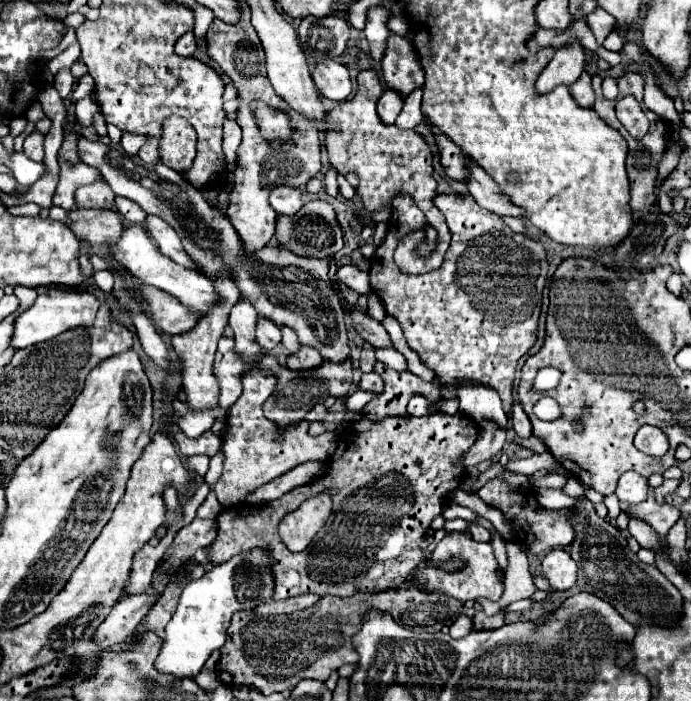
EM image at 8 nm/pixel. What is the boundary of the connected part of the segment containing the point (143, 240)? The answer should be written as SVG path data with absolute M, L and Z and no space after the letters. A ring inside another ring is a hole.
M124 226L122 236L118 242L108 246L112 258L126 270L130 272L134 278L138 278L142 284L160 288L172 296L176 296L182 304L186 304L192 310L198 312L208 312L214 304L218 304L218 294L214 292L214 284L212 278L202 276L196 270L188 270L182 268L180 264L176 264L174 260L170 260L168 256L162 256L162 252L158 252L158 246L150 240L148 232L142 226Z

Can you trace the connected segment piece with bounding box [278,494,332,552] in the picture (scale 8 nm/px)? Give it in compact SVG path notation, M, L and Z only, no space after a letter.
M318 494L306 500L298 510L288 514L278 528L288 550L302 552L324 526L324 522L330 516L330 510L332 510L330 494Z

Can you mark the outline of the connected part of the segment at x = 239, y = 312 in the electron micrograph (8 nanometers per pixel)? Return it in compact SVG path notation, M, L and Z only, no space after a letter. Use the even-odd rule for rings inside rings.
M240 298L238 304L234 304L234 308L230 312L230 328L234 330L236 352L248 364L262 356L262 350L254 340L256 322L258 322L258 312L246 298Z

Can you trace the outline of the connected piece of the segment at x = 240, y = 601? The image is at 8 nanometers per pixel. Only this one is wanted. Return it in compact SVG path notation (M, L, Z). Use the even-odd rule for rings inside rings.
M254 548L252 552L242 552L242 554L234 556L232 560L228 560L226 564L212 568L202 578L192 580L190 584L184 586L178 608L166 626L166 636L164 636L160 654L154 662L154 668L158 668L158 672L172 674L174 678L198 676L198 672L204 668L204 662L208 660L208 656L216 648L222 648L222 644L226 640L226 628L230 624L230 616L238 610L252 610L262 602L270 602L272 594L274 594L274 578L270 572L270 552L266 548Z

